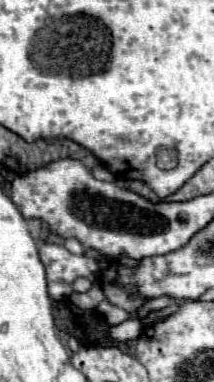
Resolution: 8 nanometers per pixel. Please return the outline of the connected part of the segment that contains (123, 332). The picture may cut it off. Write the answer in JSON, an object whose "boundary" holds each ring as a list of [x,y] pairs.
{"boundary":[[[128,319],[128,321],[120,323],[120,325],[110,327],[110,337],[112,337],[114,341],[128,341],[128,339],[136,339],[136,337],[138,337],[138,333],[140,333],[140,327],[138,327],[138,321],[134,321],[134,319]]]}

